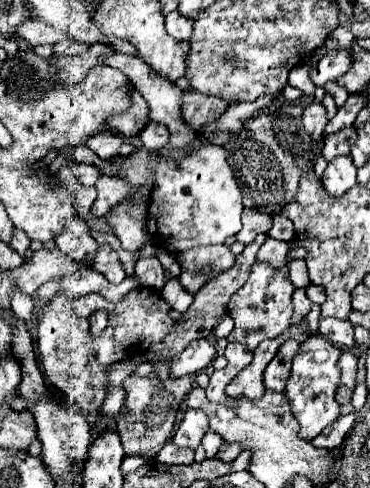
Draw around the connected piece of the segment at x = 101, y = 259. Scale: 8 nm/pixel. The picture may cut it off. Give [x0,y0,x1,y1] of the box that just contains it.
[91,245,127,285]

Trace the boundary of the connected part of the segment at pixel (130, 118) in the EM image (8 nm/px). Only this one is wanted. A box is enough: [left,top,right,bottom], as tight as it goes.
[107,89,149,137]

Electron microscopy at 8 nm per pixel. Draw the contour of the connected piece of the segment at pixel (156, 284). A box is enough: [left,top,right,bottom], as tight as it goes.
[135,257,165,291]

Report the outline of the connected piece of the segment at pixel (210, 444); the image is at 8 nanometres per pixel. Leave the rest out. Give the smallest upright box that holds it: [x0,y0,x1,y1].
[203,431,223,459]

